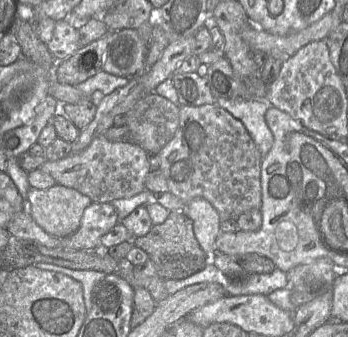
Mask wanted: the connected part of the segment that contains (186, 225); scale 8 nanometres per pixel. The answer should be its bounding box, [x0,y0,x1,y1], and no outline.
[133,211,207,280]

